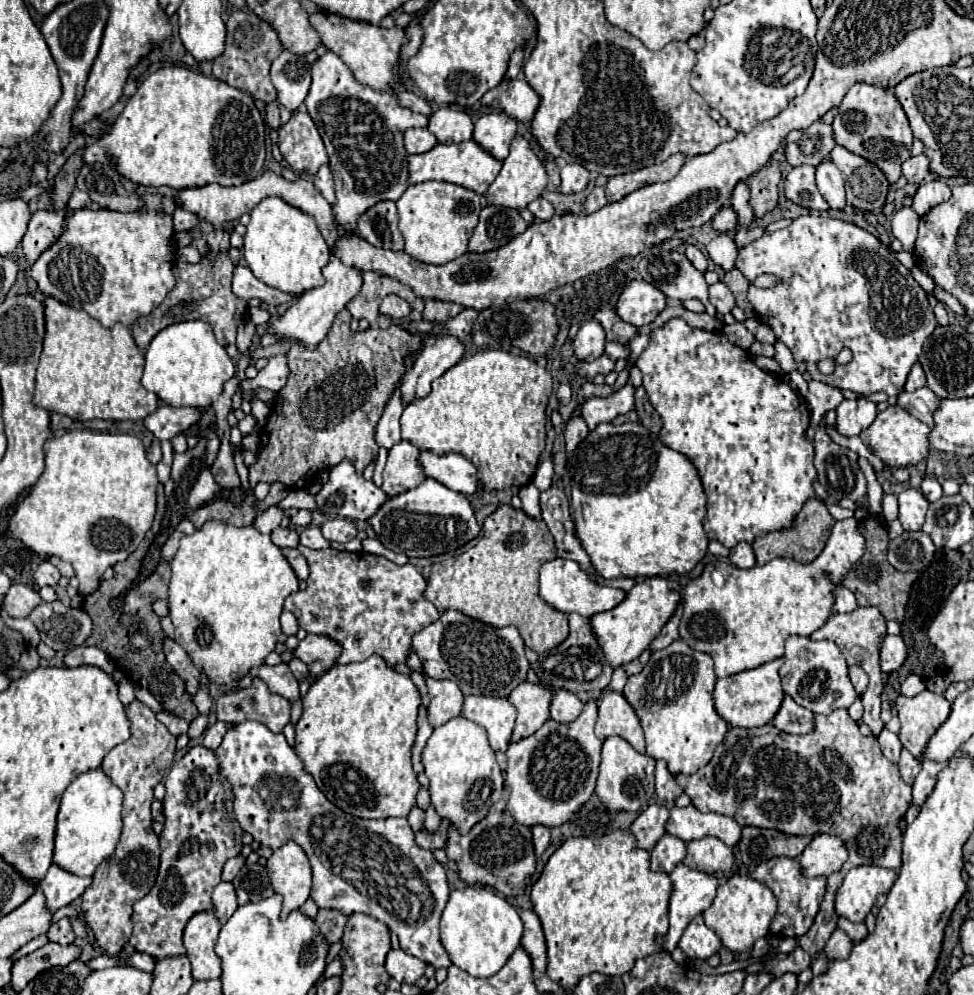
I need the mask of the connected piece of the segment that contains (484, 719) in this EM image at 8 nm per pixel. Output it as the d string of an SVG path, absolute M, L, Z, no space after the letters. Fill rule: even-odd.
M468 695L464 701L462 717L486 729L490 747L494 751L504 753L508 749L510 735L514 731L514 719L516 719L516 711L508 699Z

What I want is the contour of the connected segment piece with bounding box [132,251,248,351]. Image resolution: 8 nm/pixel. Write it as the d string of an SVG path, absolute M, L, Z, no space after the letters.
M208 251L200 263L176 263L174 275L176 275L176 287L166 295L160 307L156 307L148 317L140 317L132 325L132 335L138 343L138 347L144 351L148 343L154 339L158 331L172 323L190 321L190 319L202 319L212 325L216 339L220 345L234 345L236 343L236 331L242 321L248 319L248 303L232 293L230 281L232 281L232 261L226 251Z

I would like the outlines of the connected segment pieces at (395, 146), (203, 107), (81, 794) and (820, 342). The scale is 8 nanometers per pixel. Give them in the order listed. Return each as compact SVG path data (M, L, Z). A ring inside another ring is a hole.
M326 51L312 63L312 87L304 103L330 157L336 189L336 203L332 205L334 225L344 233L356 235L362 211L380 201L398 201L410 185L404 133L414 127L426 127L428 117L400 107L392 89L376 91L358 83L332 51Z
M162 67L142 81L136 95L126 103L120 117L108 135L84 149L84 163L106 163L126 179L146 187L204 187L218 183L222 187L236 187L262 173L266 159L267 126L252 97L244 91L230 87L224 81L206 77L188 67Z
M98 767L80 773L64 791L58 825L54 863L74 875L94 875L96 867L106 861L118 843L122 821L122 791Z
M812 215L798 217L786 229L762 235L740 249L736 269L750 281L748 301L760 321L770 325L776 339L792 351L796 361L808 363L810 377L838 389L854 391L862 397L878 391L884 391L890 397L902 393L910 367L918 361L924 341L938 325L928 305L926 291L914 281L910 271L892 255L892 251L886 249L872 233L840 219ZM762 273L774 273L780 277L780 283L774 289L760 289L752 285L752 281ZM844 347L852 351L852 361L836 367L832 375L822 375L816 369L816 363L824 357L836 357Z

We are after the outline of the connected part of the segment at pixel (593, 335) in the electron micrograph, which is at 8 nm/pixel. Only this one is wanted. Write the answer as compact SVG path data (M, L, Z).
M586 321L582 323L576 339L574 339L574 355L580 361L594 361L604 353L606 335L602 331L602 325L598 321Z

